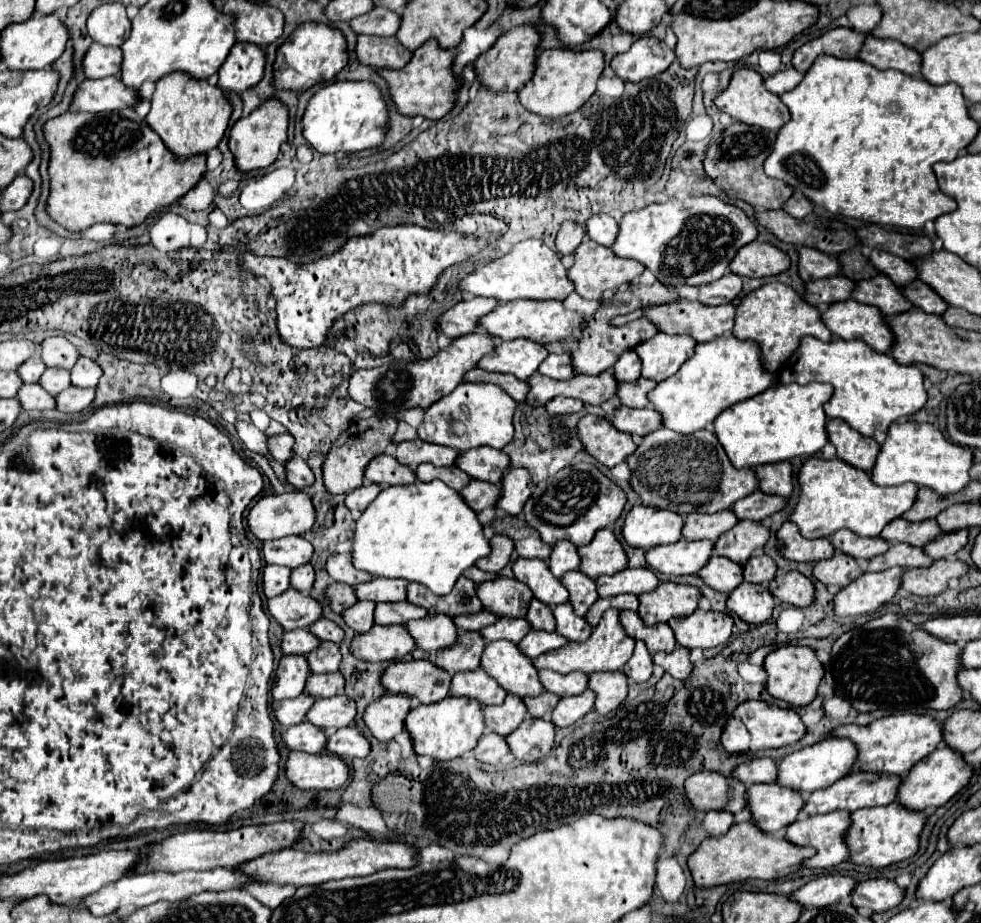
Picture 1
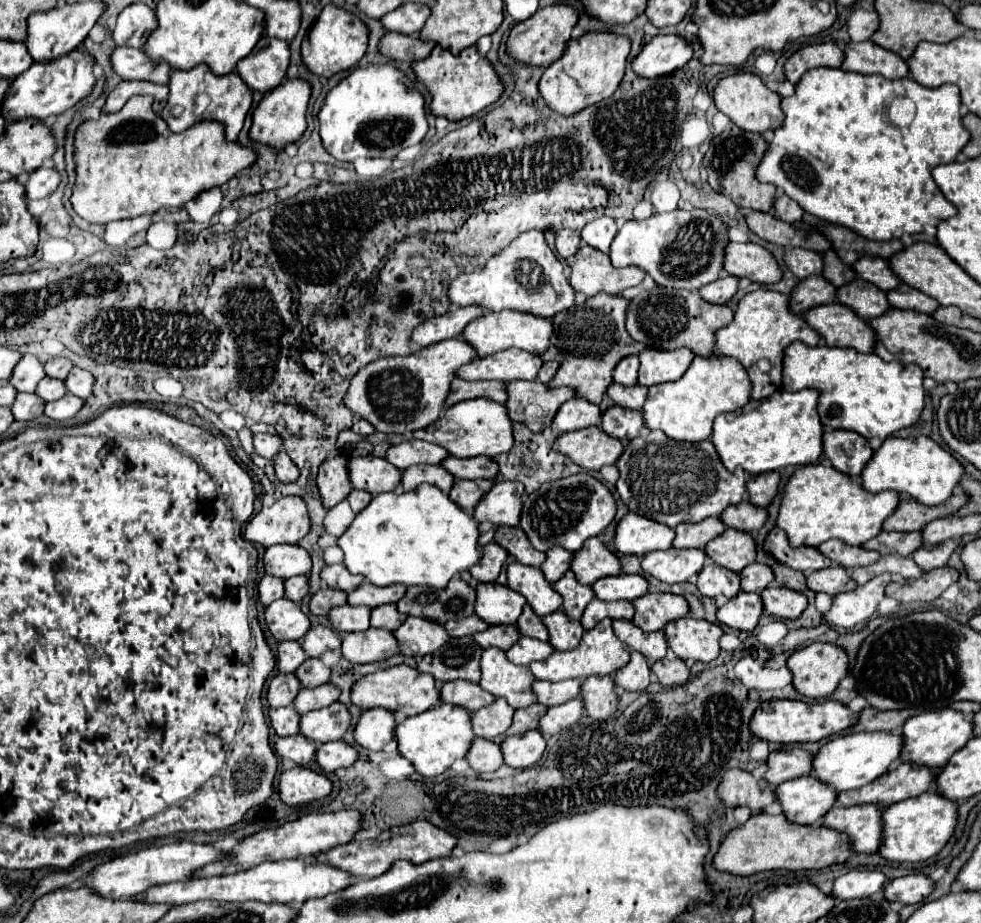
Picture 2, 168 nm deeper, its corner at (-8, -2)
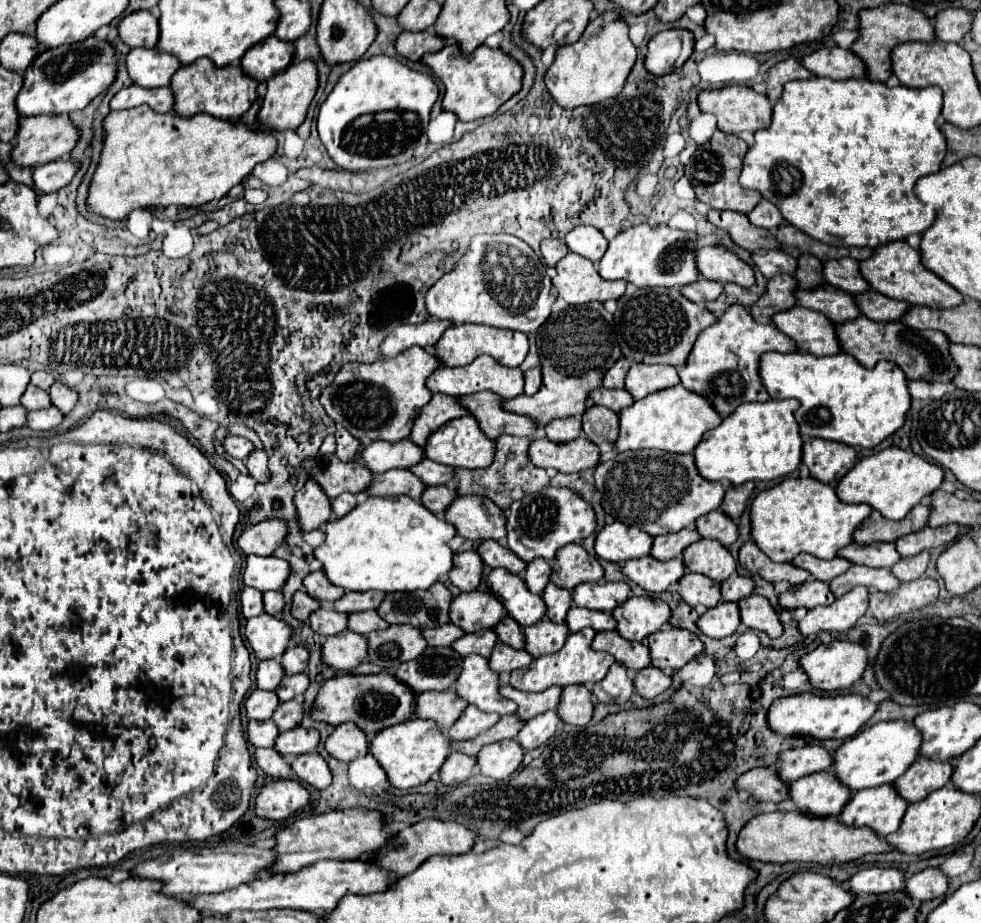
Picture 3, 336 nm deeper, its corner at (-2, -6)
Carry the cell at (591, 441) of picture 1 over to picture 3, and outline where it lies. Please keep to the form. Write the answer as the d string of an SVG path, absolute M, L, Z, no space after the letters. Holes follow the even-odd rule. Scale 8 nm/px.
M547 437L533 439L529 445L531 463L543 469L557 469L559 473L579 473L589 467L597 467L599 449L585 437L577 437L571 443L553 443Z

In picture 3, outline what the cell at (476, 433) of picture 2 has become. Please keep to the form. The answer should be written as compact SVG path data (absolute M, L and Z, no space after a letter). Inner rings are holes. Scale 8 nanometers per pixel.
M471 415L459 417L449 421L445 427L441 427L439 431L435 431L429 439L427 439L427 447L425 447L425 455L435 461L435 463L443 463L449 467L465 467L465 469L481 469L481 467L489 467L495 455L495 441L487 439L481 431L477 421Z

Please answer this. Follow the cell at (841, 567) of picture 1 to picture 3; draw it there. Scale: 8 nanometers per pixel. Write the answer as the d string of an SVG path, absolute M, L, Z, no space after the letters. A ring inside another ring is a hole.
M813 579L801 585L793 585L785 593L779 595L779 607L787 611L793 611L799 607L813 609L819 605L831 605L833 601L835 597L831 595L829 585L823 581L813 581Z

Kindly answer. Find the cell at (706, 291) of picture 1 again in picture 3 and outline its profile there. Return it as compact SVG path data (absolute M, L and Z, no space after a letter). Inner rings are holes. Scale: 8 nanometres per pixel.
M697 279L695 283L689 283L687 287L681 287L683 297L687 297L693 303L707 303L717 299L723 293L723 285L717 281L709 281L709 279Z

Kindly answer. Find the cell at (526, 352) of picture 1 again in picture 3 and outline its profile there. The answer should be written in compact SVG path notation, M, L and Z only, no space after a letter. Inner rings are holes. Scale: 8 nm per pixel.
M481 355L479 359L475 359L473 363L465 365L465 367L439 367L435 369L429 379L425 381L431 393L445 393L451 397L459 397L459 395L469 395L469 393L479 393L479 391L491 391L495 395L499 395L501 399L513 399L517 395L523 393L523 371L521 369L509 369L503 367L499 363L495 363L495 359Z

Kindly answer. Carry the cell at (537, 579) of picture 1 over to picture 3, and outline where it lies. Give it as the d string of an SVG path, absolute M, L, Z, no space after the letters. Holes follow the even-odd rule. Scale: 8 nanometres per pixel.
M493 569L487 575L487 587L495 597L501 599L507 615L521 623L521 627L533 625L545 615L545 603L541 595L527 591L525 581L507 569Z

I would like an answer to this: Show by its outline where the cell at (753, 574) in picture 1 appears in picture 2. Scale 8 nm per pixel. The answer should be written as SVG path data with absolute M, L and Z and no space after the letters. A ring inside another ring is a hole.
M751 563L741 571L741 589L751 593L761 593L769 583L773 583L773 569L763 563Z

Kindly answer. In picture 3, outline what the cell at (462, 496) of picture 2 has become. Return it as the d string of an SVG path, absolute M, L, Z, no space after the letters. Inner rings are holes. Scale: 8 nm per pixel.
M433 485L427 487L427 491L423 491L421 495L421 503L431 509L433 515L443 517L445 509L451 505L451 501L457 497L457 493L453 489L449 489L447 485Z

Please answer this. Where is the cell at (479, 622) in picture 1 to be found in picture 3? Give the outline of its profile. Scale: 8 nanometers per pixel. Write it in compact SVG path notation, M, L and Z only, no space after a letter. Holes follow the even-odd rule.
M451 623L443 625L443 627L435 627L435 629L423 629L421 635L425 637L427 645L431 647L441 647L441 645L451 645L455 639L459 639L461 635L465 635L459 627L453 627Z

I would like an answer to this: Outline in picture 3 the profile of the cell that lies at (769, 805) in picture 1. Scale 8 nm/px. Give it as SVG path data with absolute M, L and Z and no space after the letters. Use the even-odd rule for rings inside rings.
M831 769L815 775L805 775L791 783L791 799L799 805L799 811L815 817L839 815L839 811L851 799L849 787L843 787Z

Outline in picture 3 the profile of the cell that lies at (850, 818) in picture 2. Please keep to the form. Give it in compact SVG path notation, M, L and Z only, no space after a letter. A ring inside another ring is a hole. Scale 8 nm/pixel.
M893 785L859 789L839 815L841 823L851 827L871 827L879 837L899 829L899 823L909 807Z

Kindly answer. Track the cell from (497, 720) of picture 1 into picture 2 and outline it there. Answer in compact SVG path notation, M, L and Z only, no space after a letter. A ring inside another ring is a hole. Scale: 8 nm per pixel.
M495 699L493 705L483 707L473 713L473 731L477 737L495 739L505 733L513 723L513 707L505 703L505 699Z

